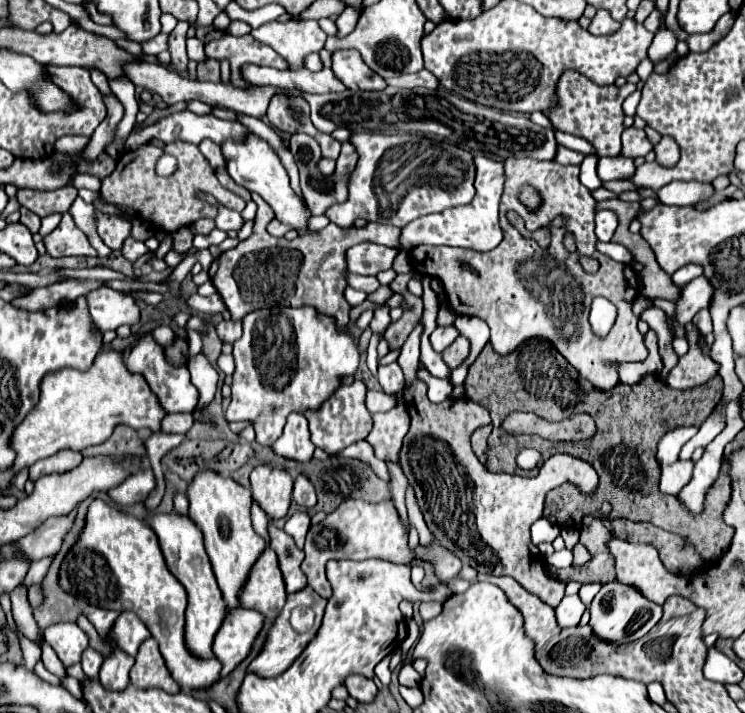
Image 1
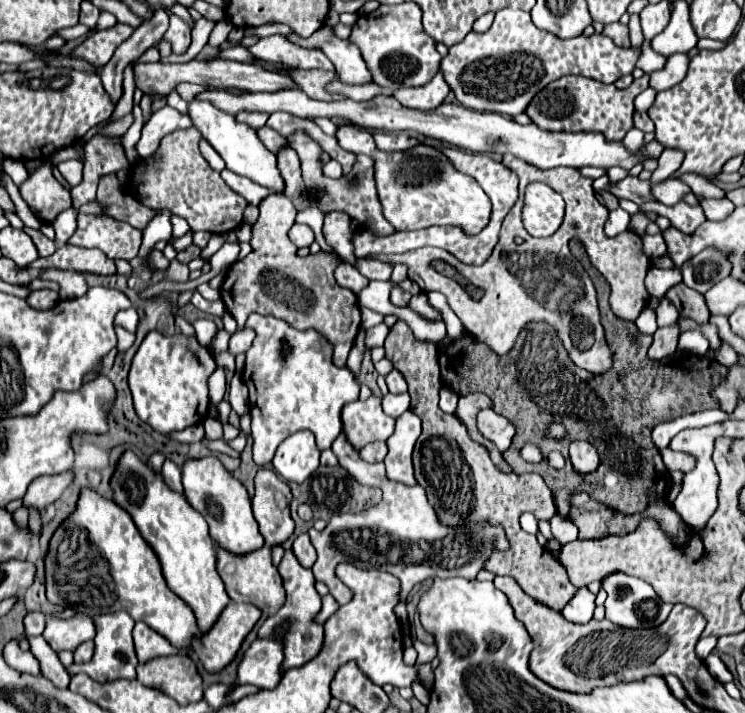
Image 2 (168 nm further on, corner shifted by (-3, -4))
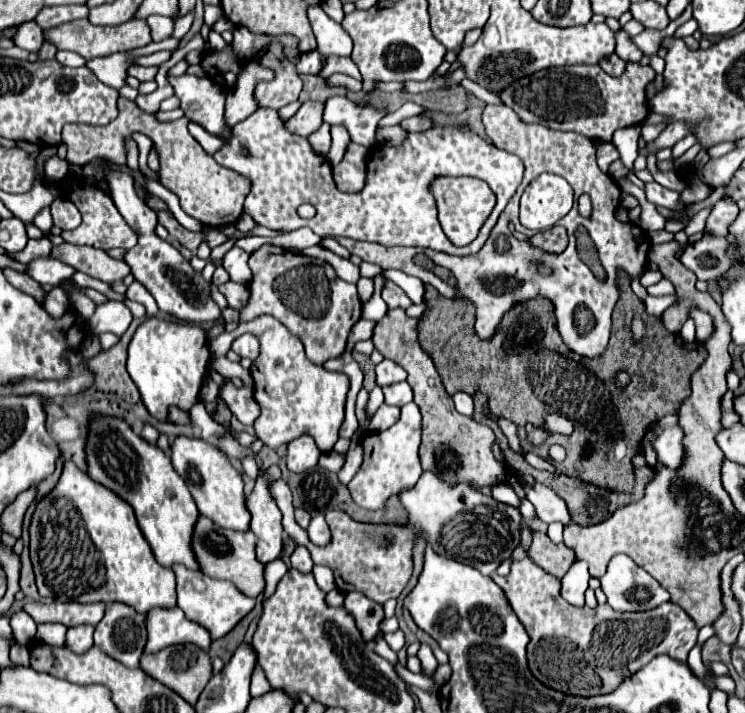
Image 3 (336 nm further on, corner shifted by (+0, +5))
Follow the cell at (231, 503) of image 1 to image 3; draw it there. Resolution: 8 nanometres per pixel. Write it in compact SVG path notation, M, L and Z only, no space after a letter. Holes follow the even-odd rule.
M175 437L171 445L171 461L173 469L179 473L179 477L187 483L199 513L209 517L219 527L227 527L233 531L249 531L251 515L247 511L245 493L243 493L243 479L241 473L233 469L225 453L221 453L215 445L203 441L203 439L189 439L189 437Z

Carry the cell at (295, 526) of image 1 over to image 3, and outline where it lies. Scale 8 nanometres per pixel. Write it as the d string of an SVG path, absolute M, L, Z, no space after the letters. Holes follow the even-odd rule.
M295 547L295 551L293 551L293 555L291 555L291 565L295 567L295 569L299 569L301 573L309 573L311 571L311 567L313 567L313 561L311 561L311 555L309 555L309 551L305 549L305 547Z

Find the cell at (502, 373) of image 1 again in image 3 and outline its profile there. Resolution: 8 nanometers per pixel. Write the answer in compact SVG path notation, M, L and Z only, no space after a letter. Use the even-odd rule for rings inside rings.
M623 273L619 275L619 289L621 289L621 297L613 309L611 339L609 339L609 345L607 345L607 351L603 353L603 357L587 359L587 357L573 353L563 343L563 339L555 327L555 315L553 315L551 303L543 297L529 299L525 303L515 305L515 309L505 315L495 337L491 341L483 341L473 331L473 309L471 309L469 299L447 299L447 297L441 297L437 291L425 291L425 299L429 301L429 309L423 313L423 317L419 321L419 343L431 355L431 359L441 375L441 381L445 385L445 391L449 395L455 391L473 393L479 389L489 395L493 415L499 415L499 417L505 417L505 419L517 423L517 427L519 427L517 433L519 433L519 439L523 445L523 455L531 449L525 443L525 433L523 433L525 425L527 423L541 425L545 413L563 415L573 421L573 427L575 427L573 433L569 437L547 439L541 445L539 455L547 457L547 449L553 443L563 445L567 449L567 457L563 463L553 463L557 473L563 473L569 477L579 477L585 483L605 487L611 491L631 493L633 483L635 483L633 457L637 453L641 453L641 439L643 439L647 427L653 421L659 421L663 415L675 413L681 407L681 403L691 395L691 375L699 369L699 365L703 365L707 351L705 351L705 345L699 341L685 343L679 335L665 331L659 317L649 317L645 313L643 301L637 299L635 293L631 291L629 277ZM633 315L641 315L641 319L647 325L647 333L641 343L633 343L633 339L631 339L629 325L631 325ZM619 371L627 371L631 375L631 383L627 387L619 387L615 383L615 375ZM585 443L593 445L591 455L583 453Z

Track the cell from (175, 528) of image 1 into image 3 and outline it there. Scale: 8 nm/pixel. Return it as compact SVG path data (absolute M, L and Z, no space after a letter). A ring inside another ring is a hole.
M95 417L87 437L87 463L91 479L105 485L133 507L139 529L163 567L179 563L187 569L199 571L199 561L191 551L191 533L195 531L199 511L185 481L175 473L171 461L157 445L149 445L135 435L123 419Z

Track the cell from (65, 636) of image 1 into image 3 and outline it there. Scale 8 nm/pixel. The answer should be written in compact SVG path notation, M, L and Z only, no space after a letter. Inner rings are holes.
M27 603L23 607L35 623L63 623L65 627L75 627L75 625L97 625L103 619L105 605L103 603L49 603L49 605L39 605L39 603Z

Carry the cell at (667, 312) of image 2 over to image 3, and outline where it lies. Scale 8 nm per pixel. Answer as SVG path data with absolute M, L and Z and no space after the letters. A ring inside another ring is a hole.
M661 279L659 285L651 285L647 289L649 295L655 295L655 297L661 297L661 295L673 295L673 283L669 279Z

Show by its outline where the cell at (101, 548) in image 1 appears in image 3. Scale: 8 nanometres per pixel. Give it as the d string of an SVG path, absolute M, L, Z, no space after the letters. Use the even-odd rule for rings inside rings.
M67 461L57 487L37 505L31 521L31 561L37 577L37 587L41 597L53 601L75 601L75 603L113 603L121 601L135 611L147 613L149 609L163 607L171 609L177 605L175 593L175 573L165 571L145 541L141 529L137 527L135 513L129 503L119 495L95 483L87 473L83 473L75 463Z

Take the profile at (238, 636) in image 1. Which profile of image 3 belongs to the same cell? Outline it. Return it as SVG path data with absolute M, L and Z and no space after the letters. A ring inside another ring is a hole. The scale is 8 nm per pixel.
M175 565L173 571L177 575L177 607L185 611L189 621L203 625L213 641L227 635L255 607L255 599L243 595L235 585L227 581L211 579L201 571L189 571L181 565Z

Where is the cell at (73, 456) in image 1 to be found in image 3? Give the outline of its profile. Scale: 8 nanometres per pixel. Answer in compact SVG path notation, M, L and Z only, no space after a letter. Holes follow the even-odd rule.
M29 487L27 491L19 493L19 497L3 511L1 515L1 521L3 521L3 531L19 537L21 535L21 529L23 529L23 517L25 517L25 511L27 507L35 501L37 497L37 487Z

